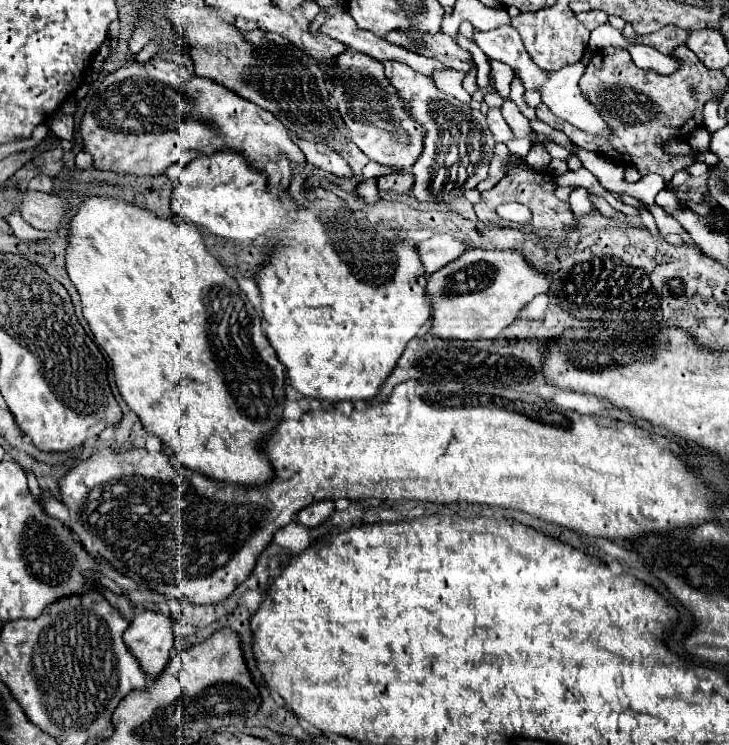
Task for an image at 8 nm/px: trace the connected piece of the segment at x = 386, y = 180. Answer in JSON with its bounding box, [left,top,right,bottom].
[377,173,413,195]

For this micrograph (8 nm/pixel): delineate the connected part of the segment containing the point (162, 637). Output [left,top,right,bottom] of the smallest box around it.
[123,611,175,679]

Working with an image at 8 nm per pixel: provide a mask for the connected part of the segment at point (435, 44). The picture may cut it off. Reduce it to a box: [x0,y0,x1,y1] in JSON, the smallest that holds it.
[423,33,473,73]

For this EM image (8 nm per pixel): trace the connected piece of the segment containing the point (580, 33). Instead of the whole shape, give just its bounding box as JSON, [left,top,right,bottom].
[511,3,589,71]

